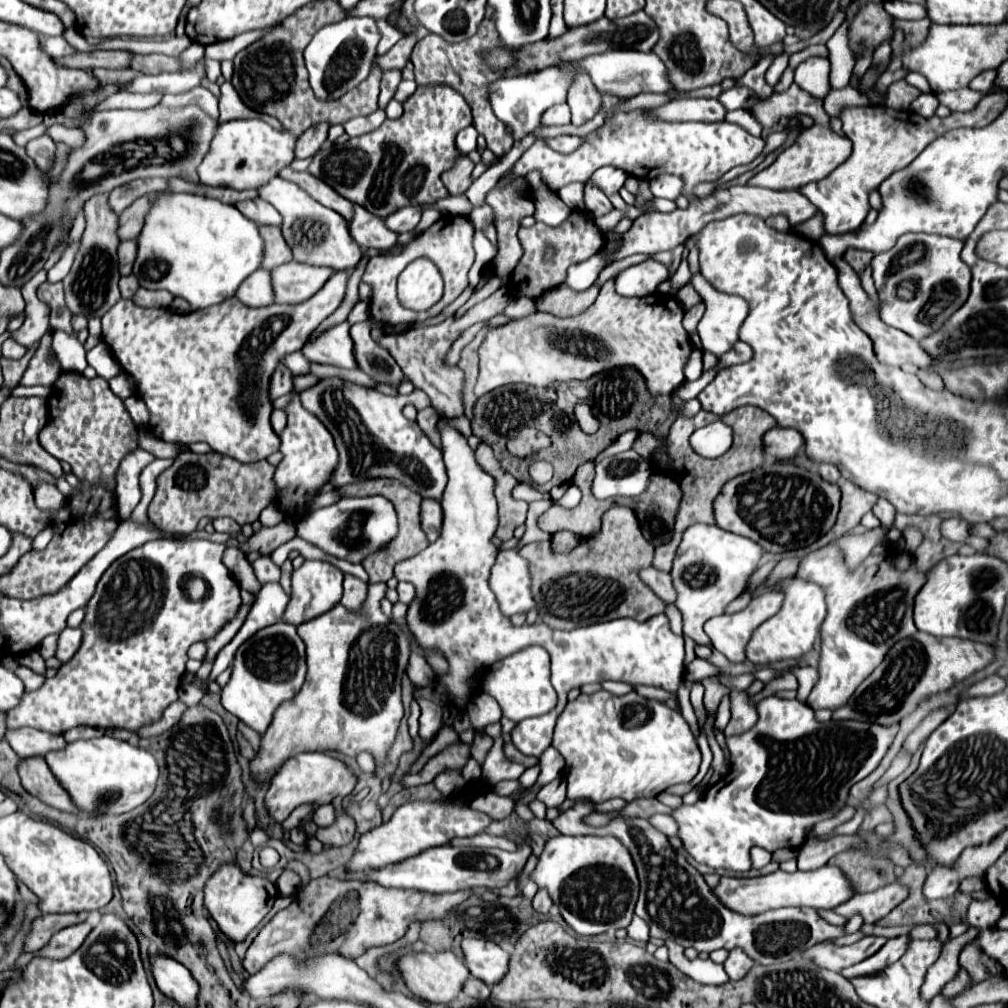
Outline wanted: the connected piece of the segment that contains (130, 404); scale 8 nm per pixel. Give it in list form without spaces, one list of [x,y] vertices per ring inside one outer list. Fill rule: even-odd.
[[[131,395],[131,397],[123,399],[123,405],[129,411],[129,415],[135,421],[135,425],[147,425],[147,407],[137,395]]]

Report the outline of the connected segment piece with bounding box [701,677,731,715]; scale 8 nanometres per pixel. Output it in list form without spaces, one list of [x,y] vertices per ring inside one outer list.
[[[707,677],[707,679],[703,679],[701,683],[703,683],[703,687],[705,687],[705,699],[703,699],[705,709],[715,715],[719,703],[721,703],[721,699],[723,699],[725,695],[729,695],[731,691],[729,691],[727,687],[723,687],[721,683],[717,683],[717,677]]]

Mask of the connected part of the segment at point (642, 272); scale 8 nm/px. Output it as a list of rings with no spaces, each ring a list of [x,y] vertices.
[[[647,259],[639,265],[621,271],[615,277],[615,291],[623,297],[647,297],[657,289],[659,283],[667,281],[667,277],[669,273],[665,265]]]

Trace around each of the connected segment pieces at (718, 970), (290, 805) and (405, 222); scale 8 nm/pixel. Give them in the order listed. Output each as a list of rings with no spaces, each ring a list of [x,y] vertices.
[[[665,941],[667,949],[669,949],[669,961],[683,971],[685,975],[689,975],[691,979],[695,979],[697,983],[707,983],[707,985],[723,985],[729,981],[729,975],[725,973],[723,965],[717,965],[713,961],[703,961],[703,959],[687,959],[683,955],[683,947],[673,943],[673,941]]]
[[[297,753],[289,757],[271,777],[271,789],[265,795],[265,803],[267,803],[269,815],[275,821],[285,821],[289,813],[301,803],[319,803],[319,805],[331,803],[333,797],[349,795],[355,783],[357,783],[357,777],[339,759],[333,759],[325,753]]]
[[[409,205],[409,207],[403,207],[395,213],[391,213],[389,217],[385,217],[385,225],[395,233],[407,233],[417,227],[421,213],[423,213],[423,209],[419,205]]]

